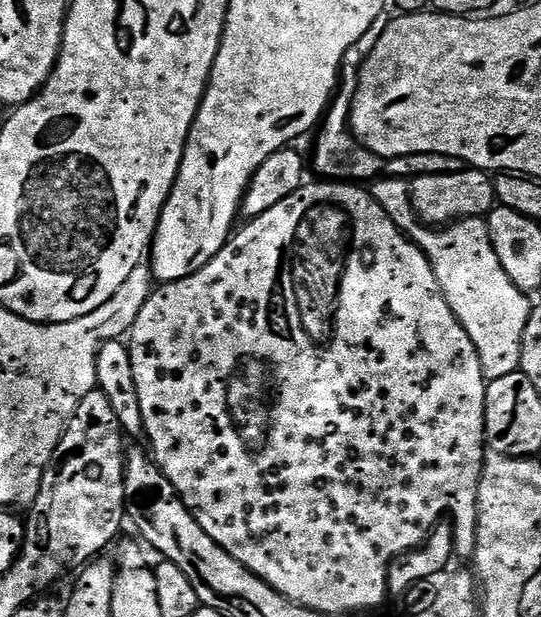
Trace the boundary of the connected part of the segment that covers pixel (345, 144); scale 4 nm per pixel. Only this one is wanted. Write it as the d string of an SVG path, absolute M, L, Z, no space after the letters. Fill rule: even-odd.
M378 16L370 28L366 28L366 33L350 48L346 48L346 56L340 65L340 77L336 93L332 95L332 100L328 104L327 111L315 131L316 147L310 154L310 166L317 170L321 179L330 182L351 182L353 184L371 184L384 174L385 159L379 158L377 154L370 151L357 140L352 133L350 119L352 116L352 101L356 96L356 89L360 80L360 69L366 64L370 52L374 52L374 44L378 44L376 34L382 36L386 32L384 18Z

